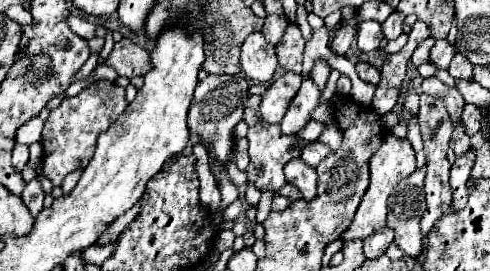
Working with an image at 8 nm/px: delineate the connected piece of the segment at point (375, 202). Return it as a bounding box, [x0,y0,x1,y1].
[342,133,416,241]

